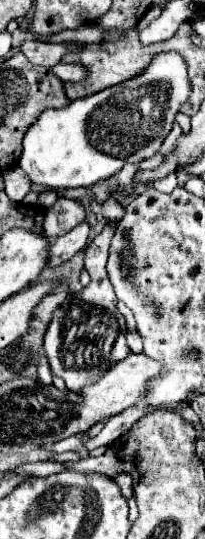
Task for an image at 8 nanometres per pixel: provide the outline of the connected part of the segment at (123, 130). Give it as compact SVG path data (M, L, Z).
M159 54L151 60L149 68L139 78L133 78L125 84L117 84L113 88L105 88L89 98L73 100L61 110L45 110L25 134L19 166L33 184L41 184L45 188L65 190L77 186L93 186L99 180L113 176L129 162L137 164L141 160L155 156L163 140L171 132L175 114L179 112L181 104L187 98L189 98L189 80L187 80L185 60L177 54Z

